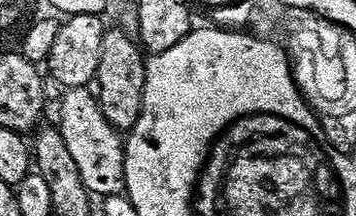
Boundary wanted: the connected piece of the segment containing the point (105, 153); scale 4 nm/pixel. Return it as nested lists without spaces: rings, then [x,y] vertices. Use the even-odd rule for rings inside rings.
[[[88,86],[65,89],[57,103],[59,122],[57,128],[63,135],[67,151],[74,157],[75,167],[91,195],[119,195],[125,190],[125,152],[118,130],[107,123],[98,106],[96,94]]]

